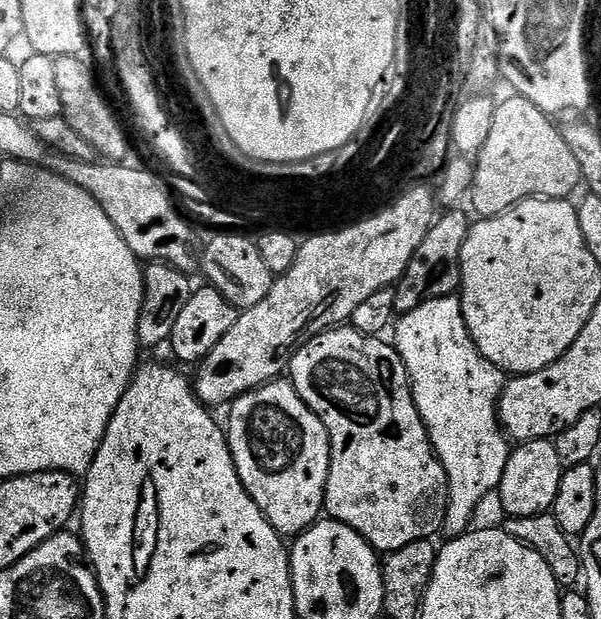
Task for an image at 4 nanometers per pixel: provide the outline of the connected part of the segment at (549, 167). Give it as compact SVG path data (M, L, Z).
M511 95L503 105L499 104L495 108L492 131L488 131L488 143L484 143L476 155L474 165L472 197L474 195L474 209L479 218L499 217L530 197L566 199L577 185L579 187L583 184L580 165L565 142L563 130L558 130L550 121L553 120L547 113L540 111L540 107L517 95Z

